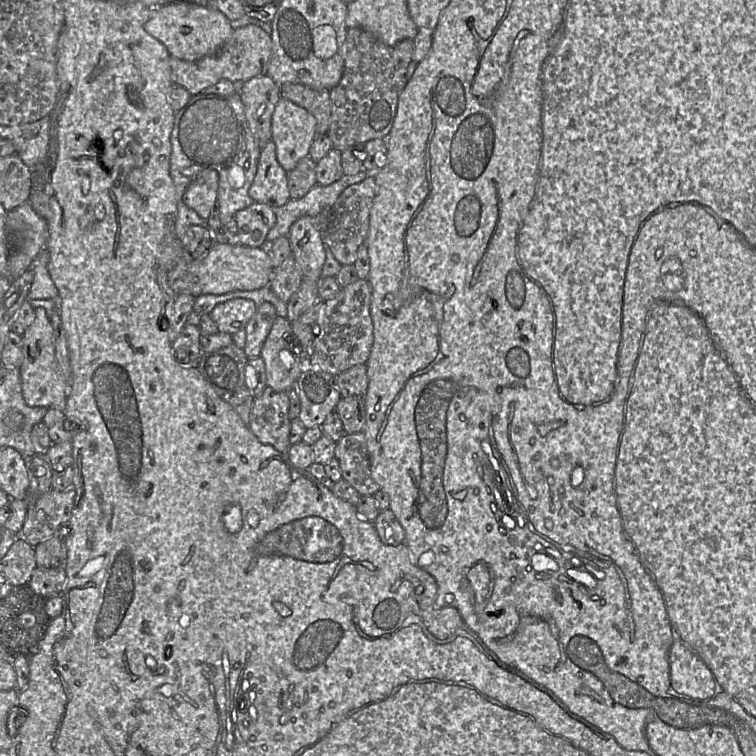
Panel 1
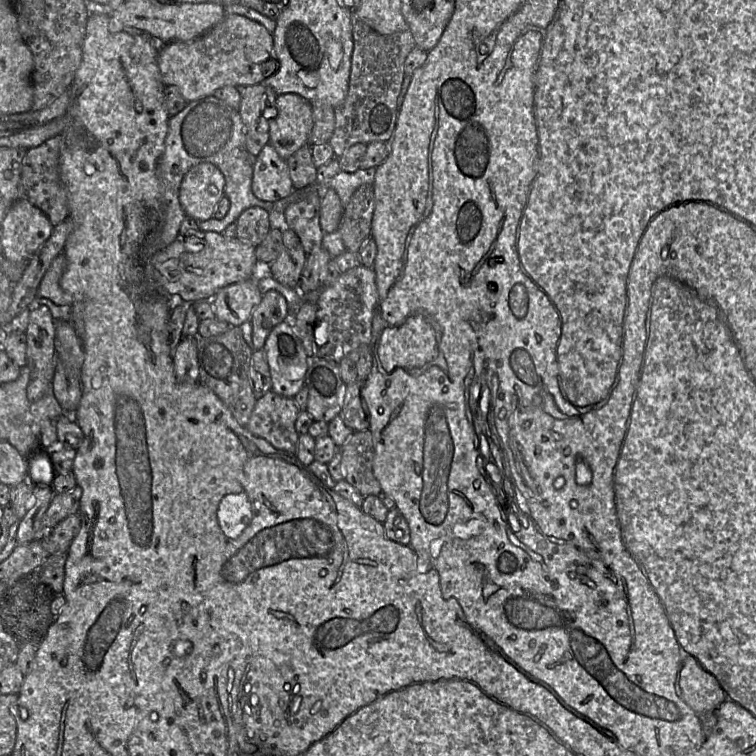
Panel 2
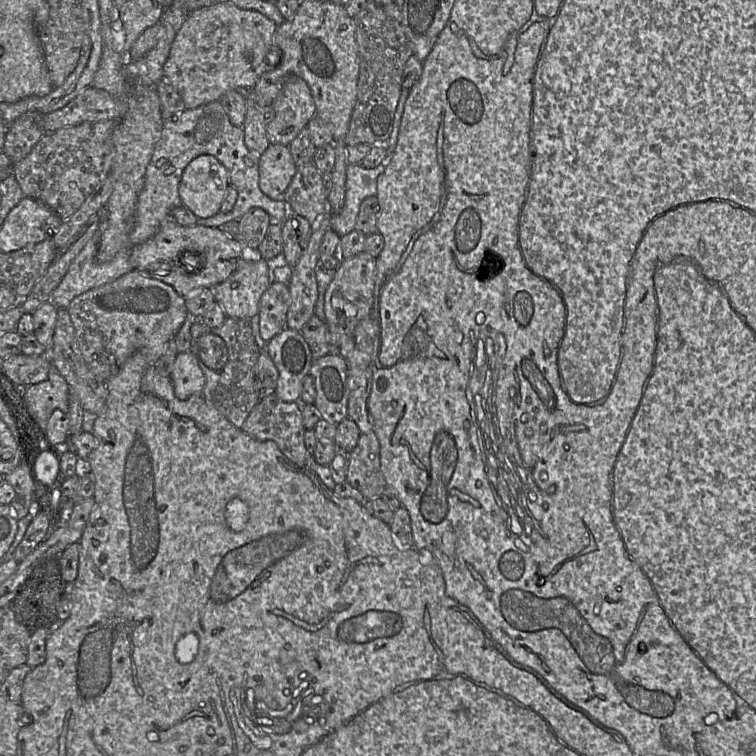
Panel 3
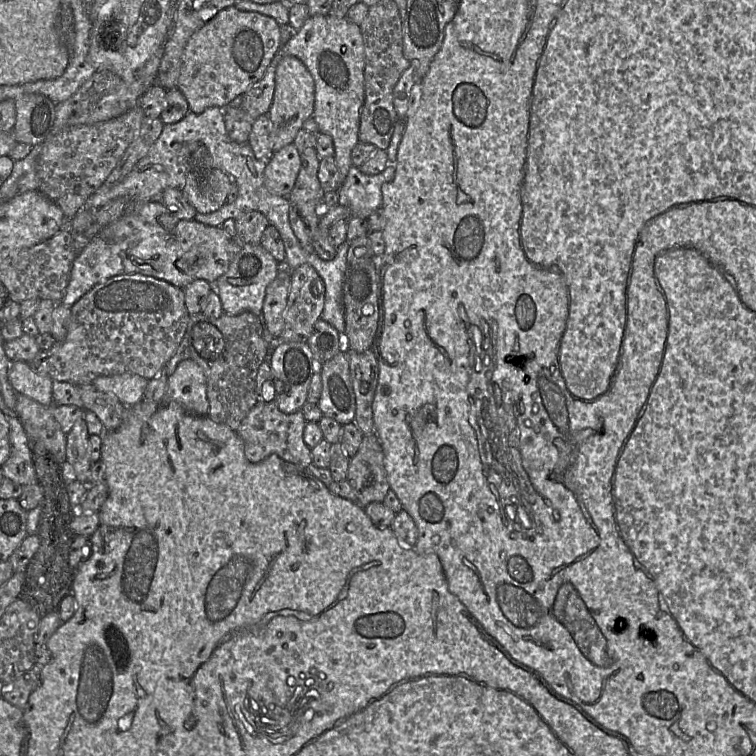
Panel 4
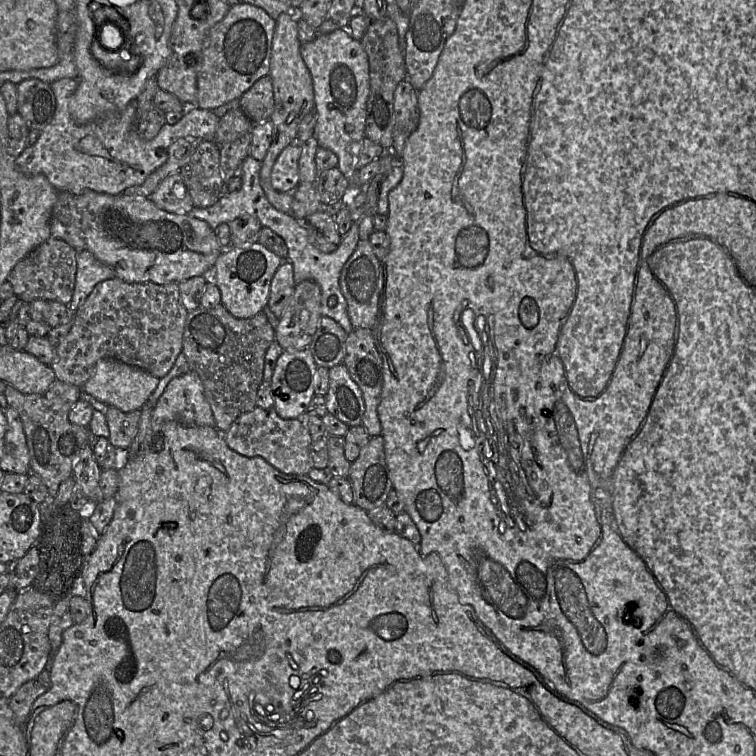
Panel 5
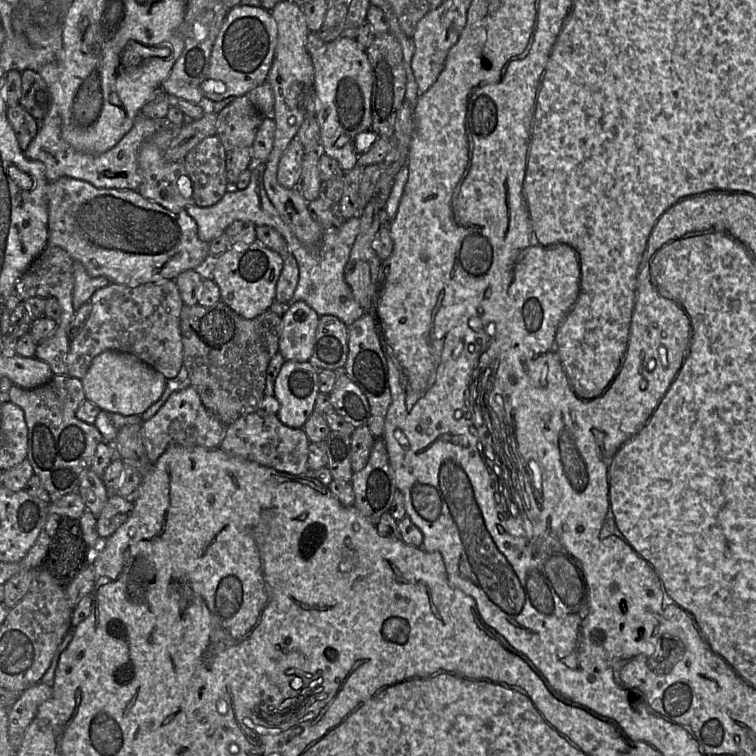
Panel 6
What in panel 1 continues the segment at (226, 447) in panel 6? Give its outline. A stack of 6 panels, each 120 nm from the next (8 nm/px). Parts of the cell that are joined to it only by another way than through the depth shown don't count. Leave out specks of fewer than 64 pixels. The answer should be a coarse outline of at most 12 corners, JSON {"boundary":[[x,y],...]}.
{"boundary":[[267,385],[254,398],[248,427],[287,453],[288,392]]}

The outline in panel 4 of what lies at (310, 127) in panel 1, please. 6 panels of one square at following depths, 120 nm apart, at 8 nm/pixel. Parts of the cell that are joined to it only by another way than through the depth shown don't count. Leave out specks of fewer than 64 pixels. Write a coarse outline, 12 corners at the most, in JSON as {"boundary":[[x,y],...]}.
{"boundary":[[282,55],[268,117],[270,147],[293,143],[313,116],[315,84]]}

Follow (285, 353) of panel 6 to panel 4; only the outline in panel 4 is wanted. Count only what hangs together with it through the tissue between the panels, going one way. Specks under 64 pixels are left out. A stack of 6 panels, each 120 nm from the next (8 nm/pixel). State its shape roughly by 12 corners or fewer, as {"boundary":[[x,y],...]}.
{"boundary":[[302,264],[291,271],[280,342],[307,342],[325,286]]}

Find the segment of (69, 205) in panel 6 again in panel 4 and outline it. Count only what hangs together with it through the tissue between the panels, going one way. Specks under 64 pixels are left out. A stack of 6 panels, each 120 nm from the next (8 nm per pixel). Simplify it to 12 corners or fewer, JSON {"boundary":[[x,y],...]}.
{"boundary":[[160,200],[100,235],[124,273],[214,285],[236,243]]}

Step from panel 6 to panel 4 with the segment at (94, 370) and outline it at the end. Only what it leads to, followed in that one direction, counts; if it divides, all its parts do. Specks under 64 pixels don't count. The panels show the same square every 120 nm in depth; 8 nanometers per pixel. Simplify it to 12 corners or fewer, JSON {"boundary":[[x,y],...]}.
{"boundary":[[137,374],[99,376],[92,385],[123,405],[142,401],[148,381]]}

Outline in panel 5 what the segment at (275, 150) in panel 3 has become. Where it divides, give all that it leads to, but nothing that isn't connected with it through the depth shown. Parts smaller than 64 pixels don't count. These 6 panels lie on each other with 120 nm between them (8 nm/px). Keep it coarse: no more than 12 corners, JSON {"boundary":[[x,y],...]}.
{"boundary":[[294,141],[278,156],[271,172],[276,191],[299,185],[301,144]]}

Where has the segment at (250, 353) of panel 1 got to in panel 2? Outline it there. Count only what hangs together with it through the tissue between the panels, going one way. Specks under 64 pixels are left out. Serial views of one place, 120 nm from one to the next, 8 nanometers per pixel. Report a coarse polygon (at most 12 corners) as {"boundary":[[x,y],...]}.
{"boundary":[[265,292],[250,318],[252,349],[290,321],[287,300]]}

